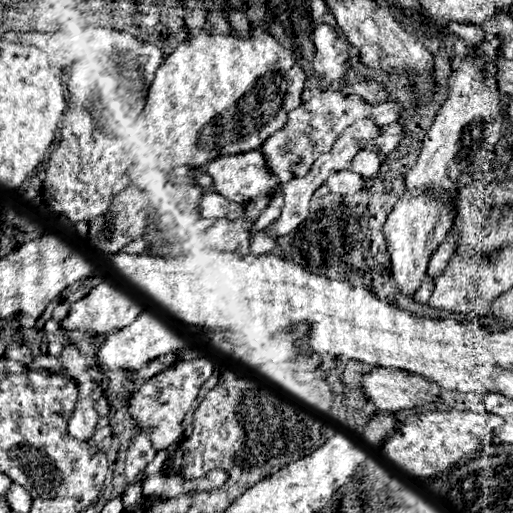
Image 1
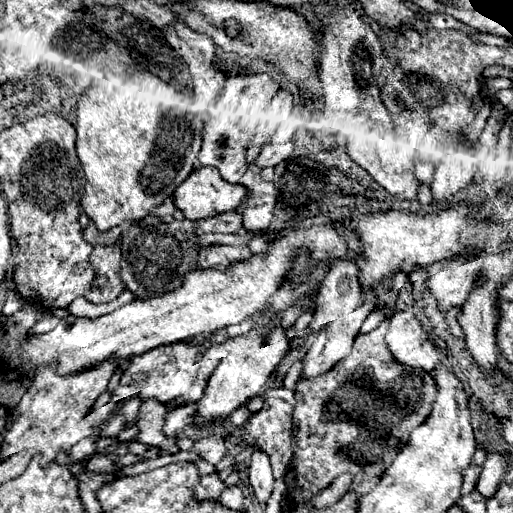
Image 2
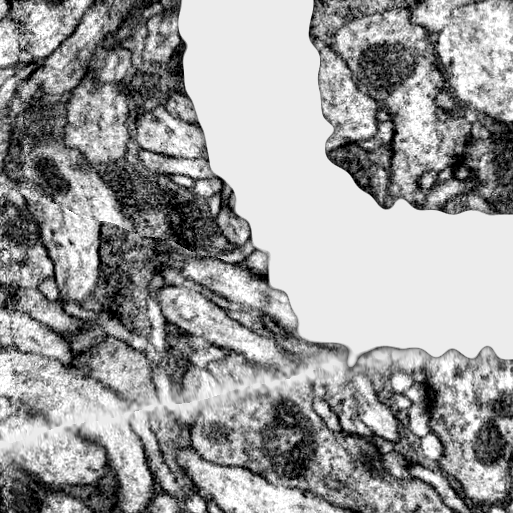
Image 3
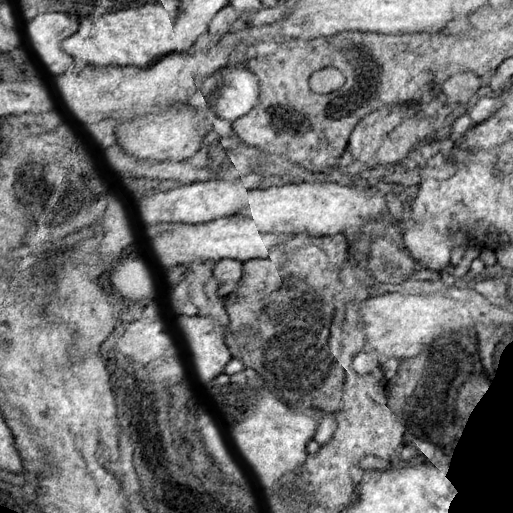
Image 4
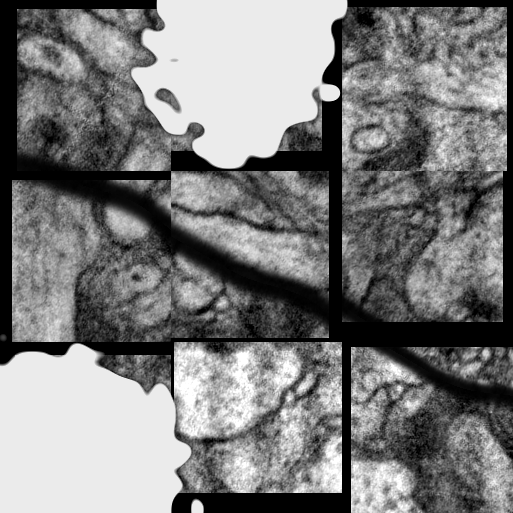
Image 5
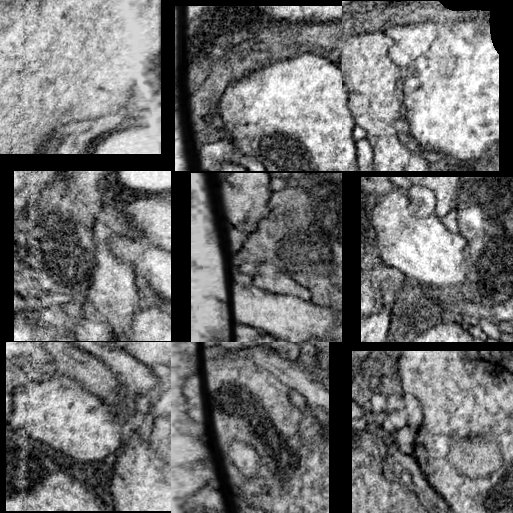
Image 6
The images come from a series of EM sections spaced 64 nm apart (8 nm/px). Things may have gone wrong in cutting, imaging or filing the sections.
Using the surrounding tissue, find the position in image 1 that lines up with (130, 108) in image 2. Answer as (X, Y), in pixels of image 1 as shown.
(231, 64)

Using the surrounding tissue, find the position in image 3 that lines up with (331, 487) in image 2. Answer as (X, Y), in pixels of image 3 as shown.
(331, 479)

